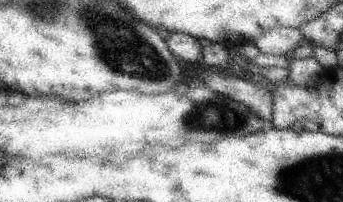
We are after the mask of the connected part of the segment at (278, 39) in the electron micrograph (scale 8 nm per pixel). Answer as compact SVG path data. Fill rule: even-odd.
M277 27L262 35L255 45L264 54L290 58L293 50L303 42L301 29Z

